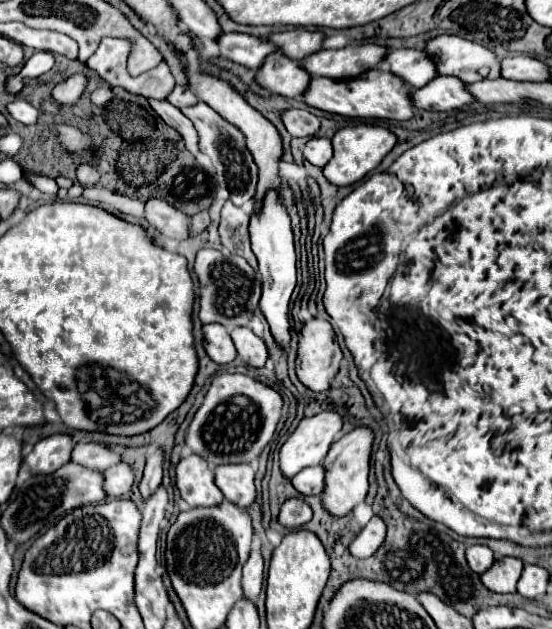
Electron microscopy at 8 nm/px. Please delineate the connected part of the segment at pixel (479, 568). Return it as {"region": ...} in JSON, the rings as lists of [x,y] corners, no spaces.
{"region":[[[481,544],[469,546],[467,552],[465,552],[465,558],[467,558],[469,568],[477,574],[483,574],[493,564],[493,552],[487,546],[481,546]]]}

